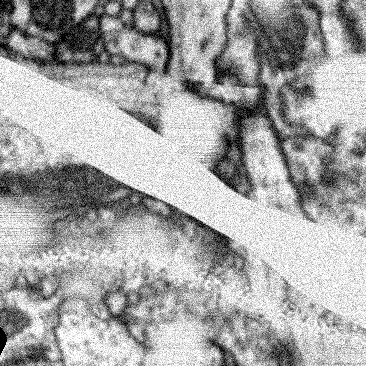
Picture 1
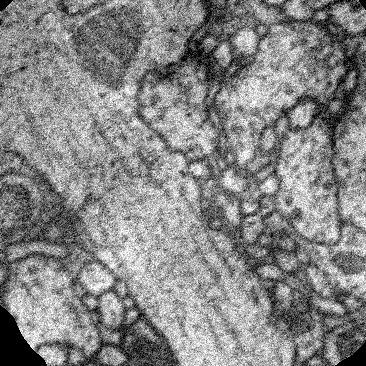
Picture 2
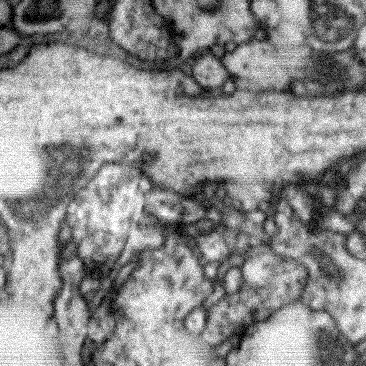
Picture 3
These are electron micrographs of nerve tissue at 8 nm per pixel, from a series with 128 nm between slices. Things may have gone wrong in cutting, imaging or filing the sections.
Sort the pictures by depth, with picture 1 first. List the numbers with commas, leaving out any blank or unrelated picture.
1, 2, 3

